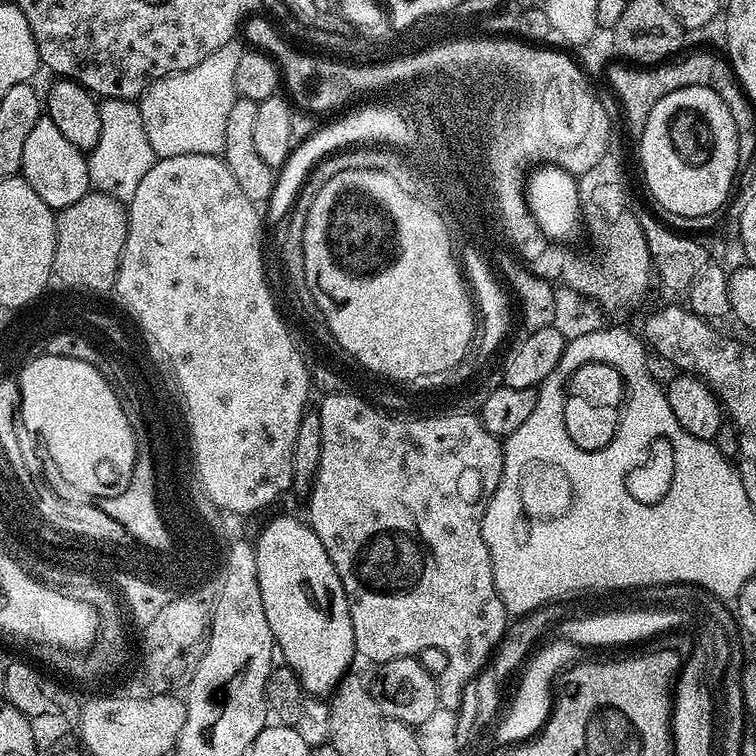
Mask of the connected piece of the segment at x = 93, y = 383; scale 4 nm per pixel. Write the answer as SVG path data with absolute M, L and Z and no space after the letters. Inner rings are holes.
M36 354L18 375L20 386L20 415L22 424L38 438L43 451L52 459L51 467L72 480L80 493L88 498L117 496L130 482L138 445L131 424L120 405L115 390L102 373L92 365L74 358Z

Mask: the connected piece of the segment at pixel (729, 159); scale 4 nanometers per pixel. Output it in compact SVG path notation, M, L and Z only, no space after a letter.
M690 86L682 90L674 90L670 94L666 94L666 98L658 98L658 102L654 102L654 106L650 110L650 118L646 118L644 128L638 134L640 140L640 168L644 171L644 180L648 183L648 192L668 211L669 217L673 216L705 216L711 212L719 213L720 207L728 200L728 195L732 192L732 183L736 180L736 167L741 167L742 162L738 158L738 138L740 133L734 126L734 118L730 114L730 110L722 102L722 98L718 98L718 94L714 94L714 90L703 88L702 86Z

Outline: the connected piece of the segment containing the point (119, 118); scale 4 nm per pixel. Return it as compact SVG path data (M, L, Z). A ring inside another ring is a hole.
M136 100L99 101L102 118L102 134L98 134L98 146L87 153L88 182L95 191L113 196L121 202L130 202L134 198L134 190L138 190L138 182L146 178L158 157L150 146L150 138L146 138L146 126L142 126L142 114Z

